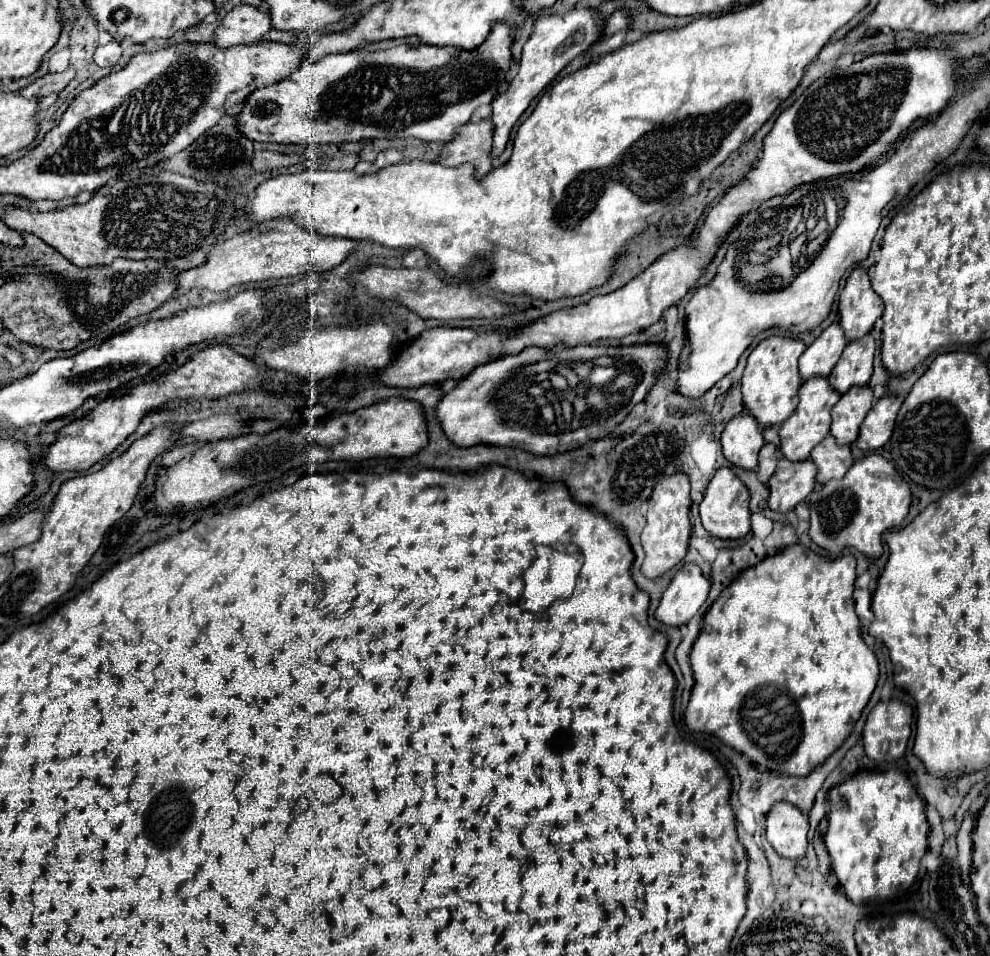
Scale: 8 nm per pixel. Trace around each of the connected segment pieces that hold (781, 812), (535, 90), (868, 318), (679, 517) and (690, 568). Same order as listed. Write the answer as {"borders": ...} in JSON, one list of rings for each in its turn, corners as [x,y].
{"borders":[[[[778,802],[766,818],[766,836],[778,856],[800,860],[808,848],[808,814]]],[[[582,6],[568,10],[564,14],[540,16],[536,20],[536,30],[530,36],[530,40],[524,44],[518,74],[512,78],[508,90],[492,102],[492,108],[494,108],[492,112],[492,124],[494,124],[492,156],[500,156],[504,152],[510,140],[510,130],[518,122],[518,118],[524,114],[528,104],[556,78],[556,74],[570,60],[580,56],[580,52],[586,52],[592,46],[592,42],[596,42],[596,38],[600,36],[600,30],[602,30],[602,22],[596,20],[596,12],[590,8],[582,8]]],[[[854,268],[850,272],[838,300],[838,314],[848,342],[866,336],[882,316],[882,300],[874,294],[866,270]]],[[[672,474],[662,478],[648,500],[646,526],[642,532],[642,546],[646,560],[642,564],[642,574],[646,578],[658,578],[670,568],[674,568],[686,556],[690,540],[690,482],[686,474]]],[[[684,564],[666,588],[656,618],[666,626],[676,628],[688,624],[706,602],[708,590],[710,580],[702,576],[700,568],[696,564]]]]}

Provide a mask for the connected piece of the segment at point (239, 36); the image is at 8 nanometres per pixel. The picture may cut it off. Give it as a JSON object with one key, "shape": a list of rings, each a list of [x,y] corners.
{"shape":[[[236,6],[214,30],[214,44],[218,48],[230,48],[236,44],[254,44],[270,30],[268,12],[260,12],[254,6]]]}

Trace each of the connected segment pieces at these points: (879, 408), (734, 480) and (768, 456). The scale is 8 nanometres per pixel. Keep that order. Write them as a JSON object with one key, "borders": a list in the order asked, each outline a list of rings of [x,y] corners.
{"borders":[[[[884,396],[884,398],[880,398],[872,406],[872,410],[868,412],[866,420],[862,422],[856,446],[860,450],[882,448],[892,436],[894,420],[898,416],[900,406],[902,406],[902,398],[898,398],[898,396]]],[[[720,468],[712,482],[708,484],[708,490],[704,494],[704,500],[700,504],[700,518],[702,526],[716,538],[722,540],[740,540],[750,532],[750,510],[748,510],[748,488],[738,480],[738,476],[732,472],[732,468]]],[[[766,444],[760,454],[758,454],[758,480],[762,484],[768,482],[768,478],[774,474],[774,468],[776,468],[776,462],[778,462],[778,454],[776,454],[776,446],[774,444]]]]}

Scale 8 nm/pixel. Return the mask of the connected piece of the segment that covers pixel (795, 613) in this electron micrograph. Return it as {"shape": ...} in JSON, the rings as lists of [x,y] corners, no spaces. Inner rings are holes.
{"shape":[[[800,544],[784,548],[780,554],[760,562],[760,566],[744,570],[744,574],[740,574],[736,582],[732,582],[732,586],[728,586],[728,590],[724,590],[724,594],[720,594],[720,598],[712,604],[712,608],[704,616],[702,632],[690,650],[690,664],[694,670],[696,684],[692,688],[692,696],[686,708],[686,726],[694,732],[706,732],[718,736],[726,746],[734,748],[736,752],[746,756],[752,764],[766,768],[770,772],[804,778],[822,762],[826,762],[828,756],[834,750],[838,750],[844,744],[844,740],[850,736],[854,724],[858,722],[878,682],[878,660],[874,652],[864,644],[860,636],[860,622],[854,612],[854,598],[852,598],[854,582],[856,582],[854,556],[840,556],[836,560],[828,560]]]}

